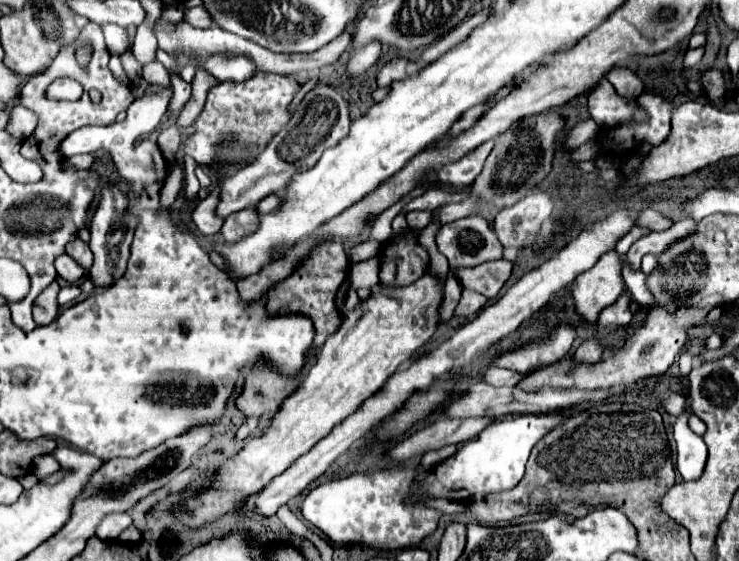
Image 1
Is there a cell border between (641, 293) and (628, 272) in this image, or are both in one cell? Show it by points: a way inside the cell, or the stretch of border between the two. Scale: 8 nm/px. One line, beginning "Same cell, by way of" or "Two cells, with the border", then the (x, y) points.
Same cell, by way of (635, 283)

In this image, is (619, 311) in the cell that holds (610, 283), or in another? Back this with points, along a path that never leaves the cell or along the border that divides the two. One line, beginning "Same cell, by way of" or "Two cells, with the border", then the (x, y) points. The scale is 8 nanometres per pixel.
Two cells, with the border (598, 320), (601, 311), (607, 305), (611, 305), (623, 293), (627, 292)

